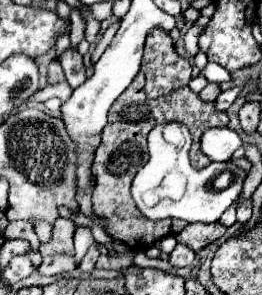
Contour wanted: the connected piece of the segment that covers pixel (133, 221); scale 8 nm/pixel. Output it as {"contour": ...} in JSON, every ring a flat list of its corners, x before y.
{"contour":[[138,73,132,85,116,99,116,103,110,107,108,113,108,125,102,131,102,143,96,149,92,173,96,177,96,189,92,195,92,211,94,215,104,221,106,233,112,235,116,241,122,241,134,251,148,249,156,241,160,241,166,235,180,233,182,229,174,227,172,221,150,221,140,215,136,209,132,195,130,195,130,183,136,175,136,171,148,161,148,149,146,149,146,137,148,131,154,125,166,123,166,121,180,121,184,123,192,133,192,165,194,167,206,167,210,161,206,155,200,153,200,137,204,129,208,127,224,127,228,123,226,113,214,111,214,103,204,103,196,93,192,93,188,87,178,87,166,97,160,99,148,99,144,95,144,73]]}

